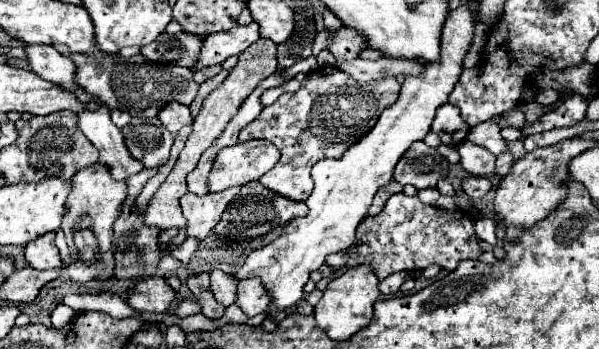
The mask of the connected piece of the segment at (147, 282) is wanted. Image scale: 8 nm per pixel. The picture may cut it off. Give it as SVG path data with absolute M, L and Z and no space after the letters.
M142 278L128 290L128 304L136 312L152 312L166 314L174 300L174 290L160 278Z

